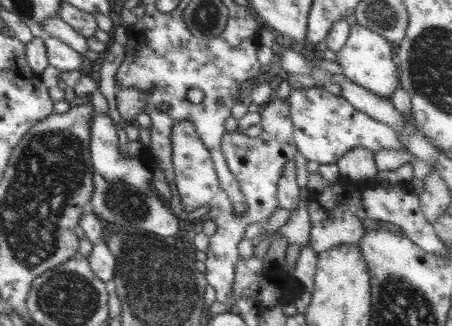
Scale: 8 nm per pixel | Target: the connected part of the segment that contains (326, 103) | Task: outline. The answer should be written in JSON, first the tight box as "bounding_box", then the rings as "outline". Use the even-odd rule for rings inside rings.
{"bounding_box":[287,87,405,165],"outline":[[[327,87],[293,89],[287,99],[293,122],[295,148],[307,161],[317,162],[319,165],[335,164],[345,153],[356,147],[369,149],[375,153],[381,150],[405,151],[405,146],[401,144],[401,140],[393,128],[385,126],[383,122],[377,122],[371,116],[355,109],[354,104],[351,104],[343,95],[337,96],[329,93]]]}

